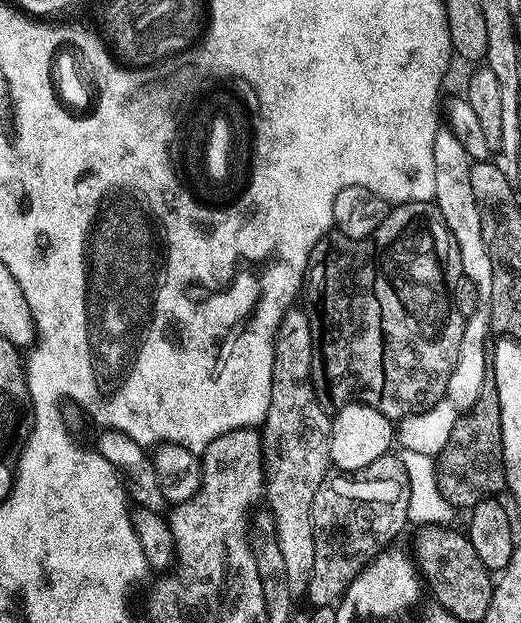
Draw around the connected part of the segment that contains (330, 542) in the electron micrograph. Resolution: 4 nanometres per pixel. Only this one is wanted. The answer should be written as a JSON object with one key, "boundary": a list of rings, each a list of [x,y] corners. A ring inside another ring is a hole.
{"boundary":[[[360,476],[330,477],[315,493],[313,506],[315,556],[312,578],[309,582],[307,599],[310,607],[333,606],[353,584],[359,571],[368,566],[378,554],[390,549],[393,542],[409,521],[409,488],[397,480],[363,480]]]}

